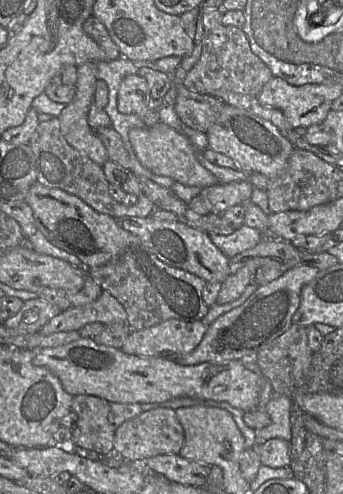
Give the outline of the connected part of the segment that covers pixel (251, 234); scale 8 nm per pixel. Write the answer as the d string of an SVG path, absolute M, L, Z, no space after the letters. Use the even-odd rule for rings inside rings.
M245 224L230 234L208 233L211 241L228 258L256 246L263 238L263 235L255 228Z

